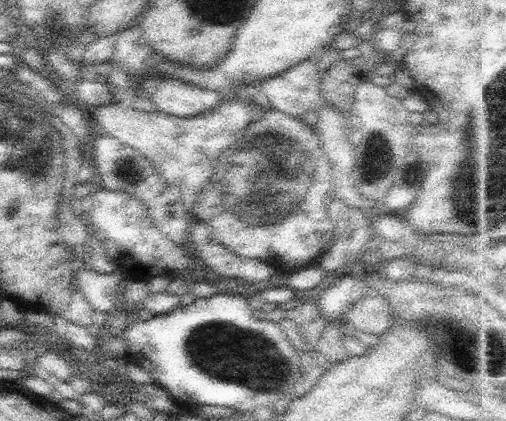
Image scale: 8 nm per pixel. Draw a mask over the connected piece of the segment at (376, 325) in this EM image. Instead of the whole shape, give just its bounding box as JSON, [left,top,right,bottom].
[344,293,393,337]

